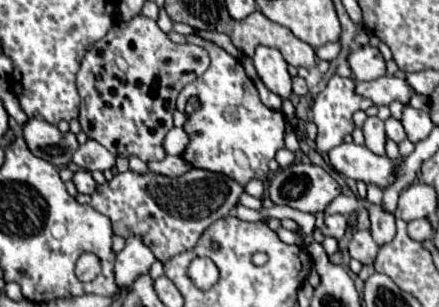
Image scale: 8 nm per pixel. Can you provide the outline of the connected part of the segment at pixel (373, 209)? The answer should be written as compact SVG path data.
M362 199L362 205L368 209L370 213L370 231L374 241L382 247L386 243L390 243L396 235L396 223L394 223L394 215L386 215L380 205L372 205L366 199Z

